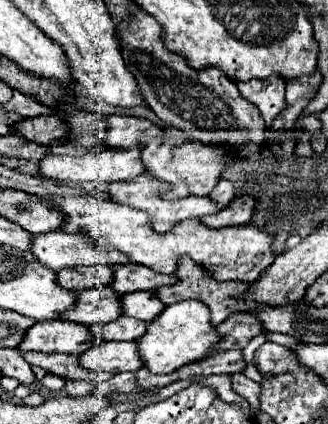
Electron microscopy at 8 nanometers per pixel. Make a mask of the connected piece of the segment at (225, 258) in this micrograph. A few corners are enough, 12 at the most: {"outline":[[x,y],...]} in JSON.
{"outline":[[66,196],[62,230],[106,238],[174,274],[188,254],[216,280],[252,284],[276,258],[248,224],[186,220],[158,234],[144,210]]}

